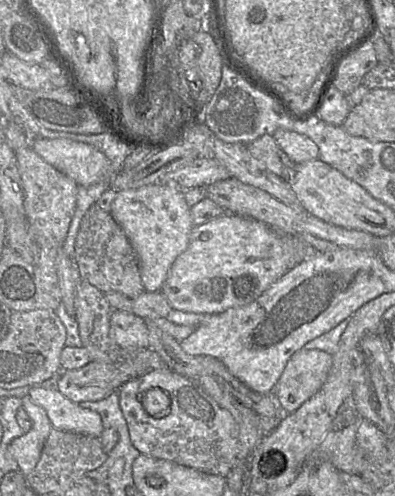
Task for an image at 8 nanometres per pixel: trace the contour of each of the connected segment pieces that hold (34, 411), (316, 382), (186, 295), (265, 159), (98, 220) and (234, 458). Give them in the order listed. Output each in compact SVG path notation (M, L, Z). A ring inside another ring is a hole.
M29 395L23 397L21 402L31 418L32 427L10 443L6 457L14 459L18 463L19 470L27 477L40 460L52 425L45 409L36 404Z
M301 349L288 361L278 380L278 400L287 414L298 410L324 384L333 356L320 350Z
M224 213L193 228L187 249L171 265L160 292L172 309L189 313L213 315L247 305L295 267L293 239L299 238L278 232L254 219Z
M265 134L246 145L250 154L263 162L266 168L285 181L291 181L296 164L279 147L272 135Z
M98 203L93 204L83 216L75 241L74 261L80 272L81 279L100 289L103 293L116 291L130 299L135 299L145 291L138 267L136 253L123 229L117 224L110 212L104 211Z
M159 368L130 379L118 389L118 393L131 442L141 454L222 477L227 477L236 465L248 457L240 442L239 428L233 416L203 390L197 379L188 378L169 368ZM152 388L162 389L171 399L166 416L153 417L143 407L143 396Z

